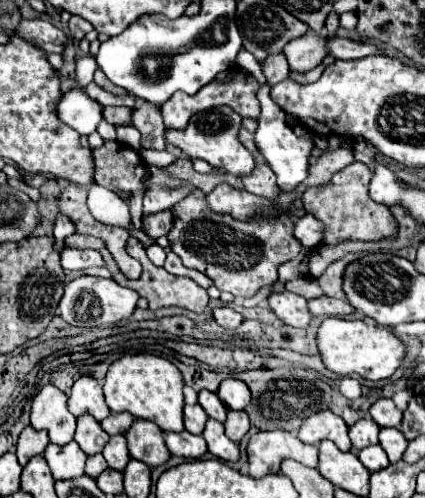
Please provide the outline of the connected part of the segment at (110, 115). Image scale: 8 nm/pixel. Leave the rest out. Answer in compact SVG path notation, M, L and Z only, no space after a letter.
M107 106L103 110L103 116L107 122L115 124L115 126L127 126L131 124L131 110L129 108L113 108L113 106Z

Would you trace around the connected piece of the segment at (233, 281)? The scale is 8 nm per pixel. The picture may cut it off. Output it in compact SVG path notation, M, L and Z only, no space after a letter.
M193 190L187 198L183 198L179 204L173 206L173 210L171 210L173 212L173 226L167 234L167 240L169 240L171 250L183 260L183 264L187 268L195 268L195 270L203 272L205 276L209 276L219 290L231 292L233 296L251 298L253 294L259 292L259 288L271 286L271 284L277 282L277 278L279 278L277 268L281 264L299 256L303 246L293 236L293 222L287 214L281 214L281 216L275 216L275 218L267 218L267 216L259 214L249 222L241 222L241 220L235 220L229 214L211 212L207 202L197 194L203 194L203 192Z

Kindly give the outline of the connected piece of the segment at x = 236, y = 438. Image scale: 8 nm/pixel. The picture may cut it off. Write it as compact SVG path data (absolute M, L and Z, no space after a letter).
M229 410L227 412L227 422L225 422L225 434L229 436L229 440L239 444L241 438L247 434L247 430L249 430L249 416L247 416L247 412Z

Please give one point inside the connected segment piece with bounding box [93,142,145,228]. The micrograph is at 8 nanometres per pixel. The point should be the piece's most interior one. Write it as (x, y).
(119, 168)

